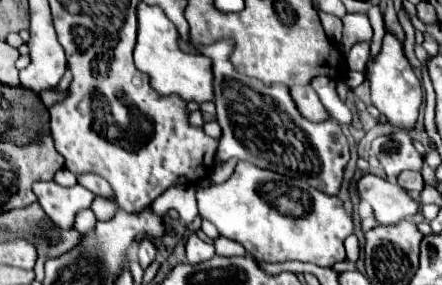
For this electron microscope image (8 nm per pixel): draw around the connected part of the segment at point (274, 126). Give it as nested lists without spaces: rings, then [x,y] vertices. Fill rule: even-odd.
[[[220,39],[212,45],[192,47],[214,61],[214,103],[216,117],[222,127],[218,157],[222,163],[226,163],[230,157],[236,157],[262,169],[272,169],[280,175],[302,179],[328,195],[338,195],[344,169],[350,161],[348,141],[338,121],[328,119],[322,123],[312,123],[296,109],[288,85],[264,85],[256,77],[238,73],[230,63],[234,39]]]

